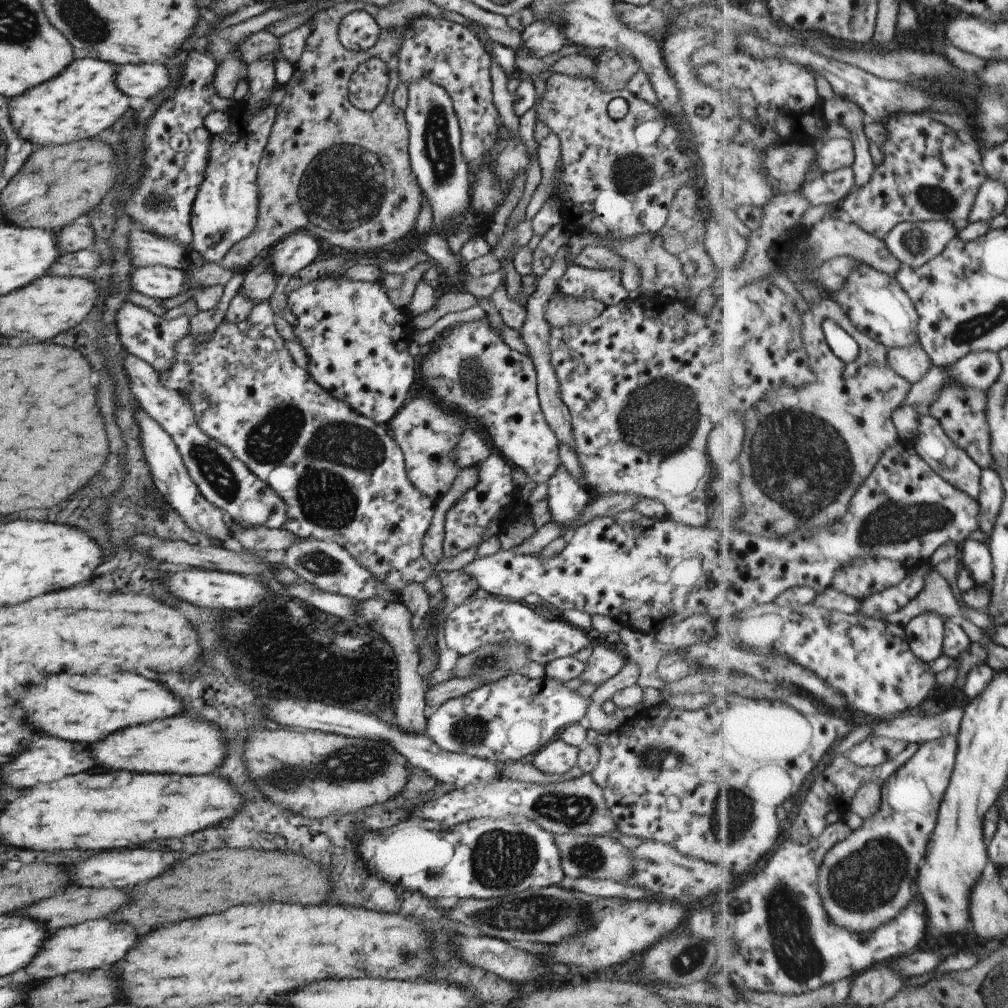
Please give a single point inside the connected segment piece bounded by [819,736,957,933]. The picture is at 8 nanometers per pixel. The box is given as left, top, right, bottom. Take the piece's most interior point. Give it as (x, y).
(867, 879)

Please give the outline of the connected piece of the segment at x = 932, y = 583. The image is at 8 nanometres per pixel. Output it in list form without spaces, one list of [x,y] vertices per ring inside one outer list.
[[[935,565],[931,566],[930,573],[926,578],[924,589],[907,606],[904,606],[899,612],[892,615],[883,615],[879,618],[883,618],[888,623],[905,626],[913,618],[924,612],[938,612],[946,619],[957,619],[960,616],[964,616],[987,632],[987,628],[992,625],[991,617],[987,614],[987,610],[977,610],[967,605],[961,606],[957,602],[957,598],[955,598],[951,582],[935,568]]]

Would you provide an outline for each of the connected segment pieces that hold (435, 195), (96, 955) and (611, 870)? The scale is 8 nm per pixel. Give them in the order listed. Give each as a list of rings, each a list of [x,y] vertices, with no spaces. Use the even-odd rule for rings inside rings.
[[[423,77],[415,82],[407,83],[408,102],[404,109],[404,119],[408,128],[408,161],[414,172],[421,194],[429,200],[432,214],[431,230],[440,234],[442,224],[455,215],[460,215],[469,209],[470,194],[469,172],[465,158],[460,151],[460,130],[456,114],[452,109],[452,102],[447,91],[431,79]]]
[[[87,920],[77,926],[55,930],[47,936],[43,942],[43,948],[39,948],[39,954],[35,954],[35,960],[23,968],[31,978],[41,980],[49,976],[61,976],[65,972],[83,972],[83,970],[95,970],[101,966],[111,966],[123,954],[137,942],[137,936],[131,928],[123,924],[113,924],[109,920]]]
[[[563,833],[552,835],[560,856],[560,867],[566,880],[589,877],[595,880],[623,882],[631,872],[630,853],[615,836],[581,836]]]

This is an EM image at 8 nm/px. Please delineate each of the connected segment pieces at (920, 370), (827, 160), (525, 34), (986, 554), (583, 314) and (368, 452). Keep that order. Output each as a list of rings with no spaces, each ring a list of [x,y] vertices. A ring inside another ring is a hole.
[[[918,342],[910,347],[893,347],[888,351],[891,368],[912,385],[922,381],[935,365],[925,347]]]
[[[845,138],[827,139],[816,144],[818,157],[816,162],[823,173],[851,167],[856,161],[854,141]]]
[[[533,21],[520,31],[521,49],[532,58],[543,58],[567,44],[558,25],[549,21]]]
[[[967,539],[962,546],[962,564],[968,569],[975,586],[994,581],[994,556],[986,541]]]
[[[558,292],[544,304],[544,316],[548,320],[567,326],[587,322],[599,316],[605,307],[594,298],[583,299]]]
[[[269,301],[254,304],[247,318],[237,324],[227,324],[222,320],[214,330],[209,341],[197,343],[196,339],[185,335],[174,344],[174,359],[167,370],[158,374],[160,383],[166,389],[183,391],[188,396],[195,422],[211,440],[217,441],[227,447],[259,480],[267,486],[285,503],[286,519],[279,527],[290,532],[297,539],[314,538],[320,541],[333,541],[344,548],[349,556],[352,556],[359,566],[366,568],[378,583],[382,583],[393,593],[401,592],[402,588],[411,583],[426,582],[433,572],[430,565],[421,554],[421,539],[430,525],[435,501],[430,500],[422,492],[419,492],[408,480],[404,469],[404,458],[401,449],[389,435],[389,430],[384,425],[378,425],[366,419],[353,409],[350,409],[343,401],[333,398],[324,391],[305,369],[295,365],[285,348],[283,339],[279,336],[273,324],[274,315]]]

